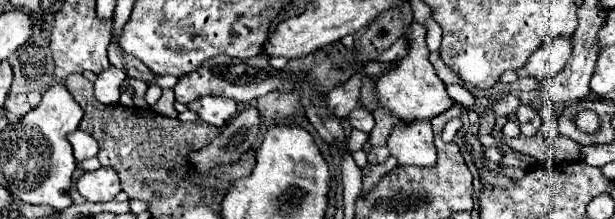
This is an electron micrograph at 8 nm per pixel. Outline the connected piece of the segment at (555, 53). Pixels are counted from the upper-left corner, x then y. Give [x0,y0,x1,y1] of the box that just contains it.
[523,36,571,80]

